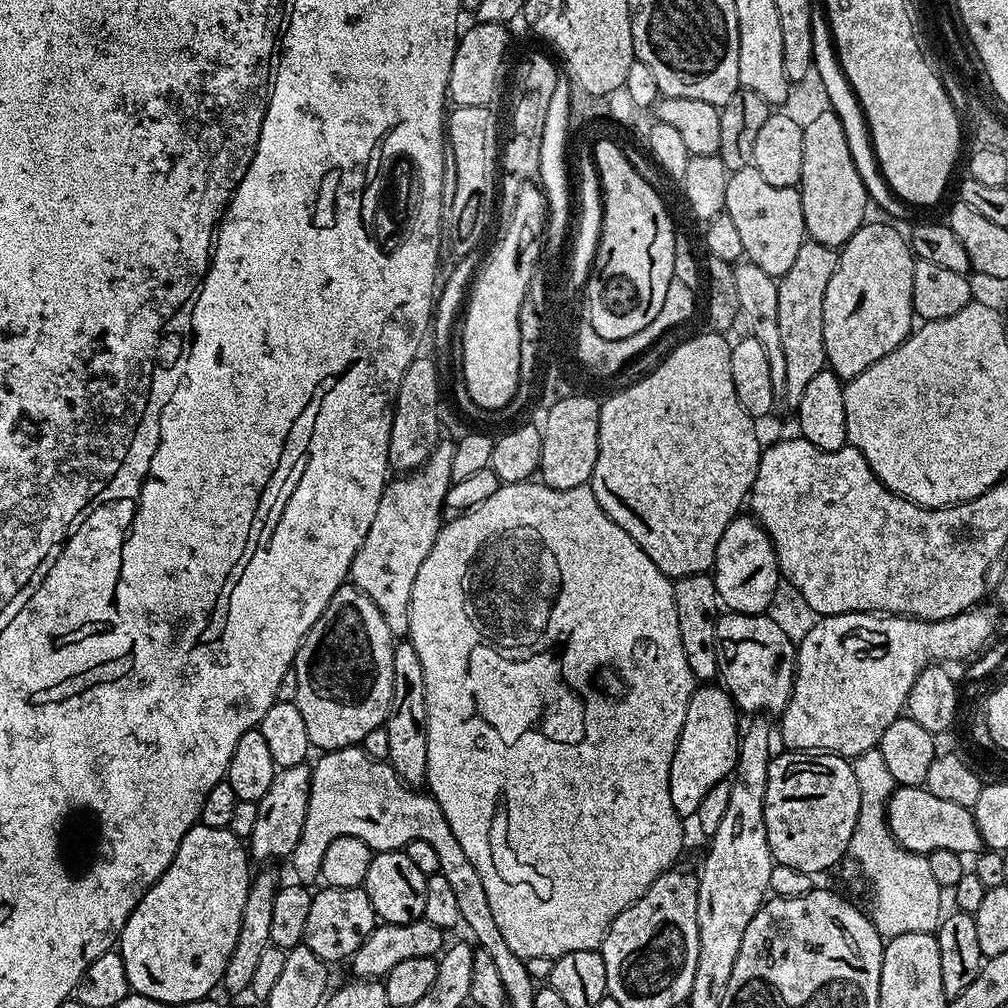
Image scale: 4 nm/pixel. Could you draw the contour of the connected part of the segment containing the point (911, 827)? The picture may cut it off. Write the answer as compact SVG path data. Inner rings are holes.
M924 786L897 787L888 800L888 825L899 844L911 852L927 854L934 850L954 850L976 854L982 848L975 811L958 806L958 802L946 802L946 798L934 798Z

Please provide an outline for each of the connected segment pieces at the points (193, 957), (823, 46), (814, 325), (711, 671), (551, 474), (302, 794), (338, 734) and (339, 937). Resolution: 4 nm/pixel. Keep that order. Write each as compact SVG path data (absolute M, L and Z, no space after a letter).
M199 822L193 824L192 829L182 838L170 866L150 886L150 890L140 899L139 906L132 911L126 926L122 930L118 941L118 951L122 962L126 966L128 987L135 995L154 998L158 1002L166 1002L170 1006L183 1006L186 1002L202 1000L213 995L212 992L223 981L226 962L230 962L230 954L234 954L234 942L238 942L238 926L242 926L242 906L246 906L246 894L250 883L250 856L246 851L246 844L239 836L235 836L228 828L215 828Z
M816 2L812 6L812 41L814 42L814 50L812 51L812 59L814 61L814 71L821 75L823 81L823 95L828 95L831 111L838 114L838 118L842 122L842 126L846 130L846 138L850 142L850 154L854 158L854 166L858 166L858 174L862 178L862 182L866 186L870 200L877 203L882 210L886 210L887 214L893 215L894 218L903 222L913 219L913 205L903 201L895 192L889 188L884 180L883 174L880 172L880 165L876 163L876 154L872 147L870 133L867 123L864 119L864 110L860 107L859 100L856 99L855 92L852 91L848 84L848 79L844 76L844 69L840 67L838 53L834 47L830 25L828 23L828 14L823 3Z
M805 239L804 244L798 249L790 270L779 277L778 280L778 330L782 334L782 354L786 354L786 390L783 394L785 401L789 400L792 406L800 403L802 393L814 374L825 371L826 350L822 338L822 302L826 302L826 286L830 286L830 278L834 278L834 270L840 261L837 249L822 246L822 242Z
M699 572L693 576L679 577L673 583L672 589L674 590L674 610L678 610L678 630L682 638L682 651L686 653L686 662L690 662L692 675L700 682L715 681L720 671L718 618L722 614L716 581L711 575Z
M570 395L543 413L542 458L539 479L548 488L570 490L588 484L592 479L594 462L598 458L598 426L601 401L592 396Z
M307 763L277 771L270 790L258 802L258 819L250 837L250 856L256 860L276 860L279 856L291 857L298 838L302 838L302 826L306 822L306 810L310 802L312 770Z
M345 586L322 610L296 652L296 709L306 722L313 749L331 750L359 745L366 734L387 721L392 701L394 637L374 602L357 588Z
M327 886L321 887L321 892L318 891L313 895L310 902L310 914L306 918L306 934L304 935L304 944L310 950L314 950L314 954L318 954L318 958L322 958L325 962L333 962L332 960L344 960L347 961L353 956L359 948L362 946L362 942L366 942L366 938L378 927L378 921L376 918L376 911L374 906L370 906L370 898L364 893L363 887L359 888L329 888Z

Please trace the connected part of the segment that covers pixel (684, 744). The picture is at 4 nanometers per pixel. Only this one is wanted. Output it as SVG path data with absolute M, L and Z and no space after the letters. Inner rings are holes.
M700 686L695 689L686 706L686 722L682 722L682 734L678 734L678 746L674 750L674 758L670 762L670 802L674 802L674 810L681 818L695 817L698 805L710 786L729 779L736 771L738 746L742 735L742 720L738 715L736 703L732 695L720 686Z

